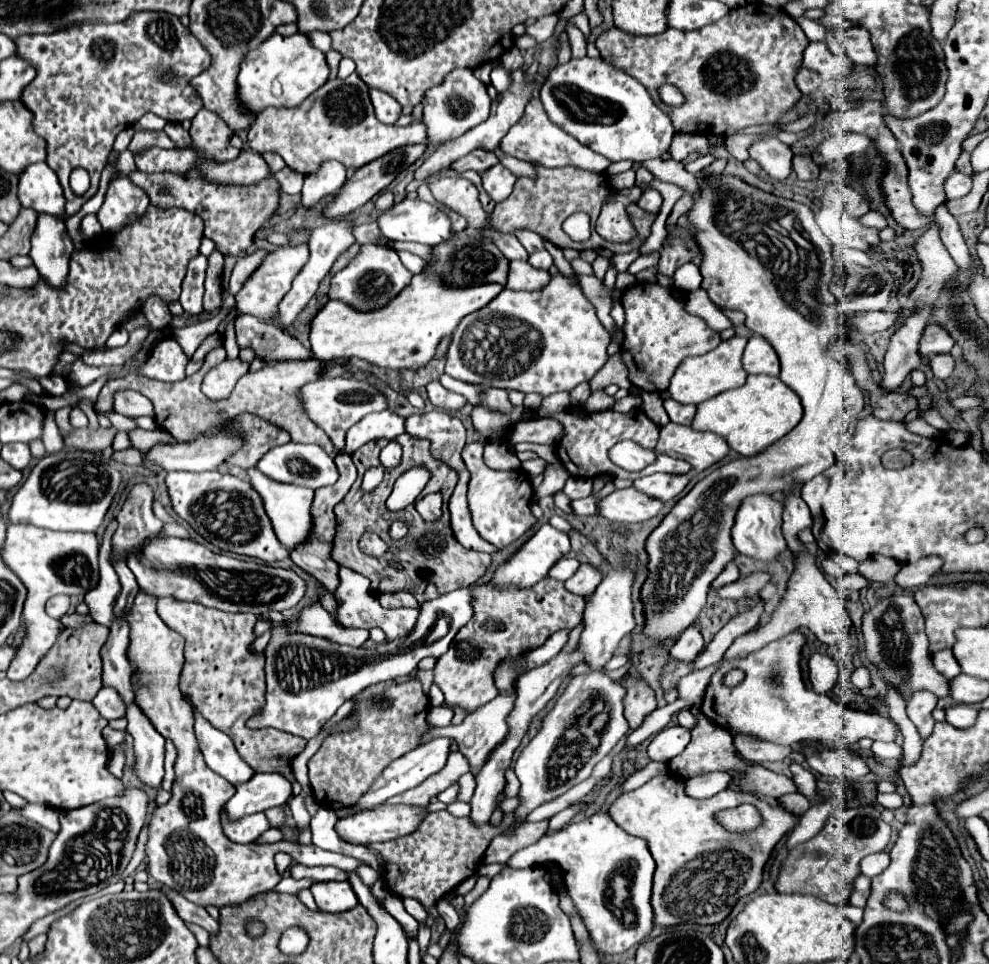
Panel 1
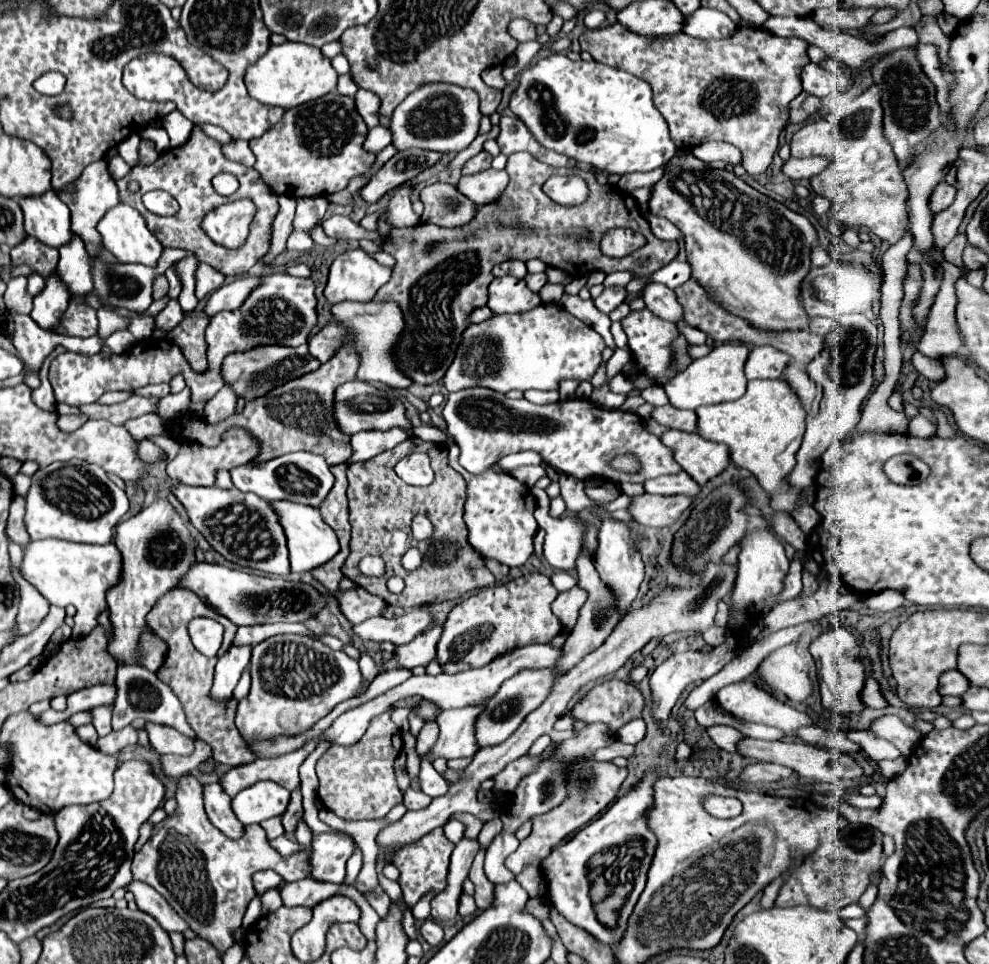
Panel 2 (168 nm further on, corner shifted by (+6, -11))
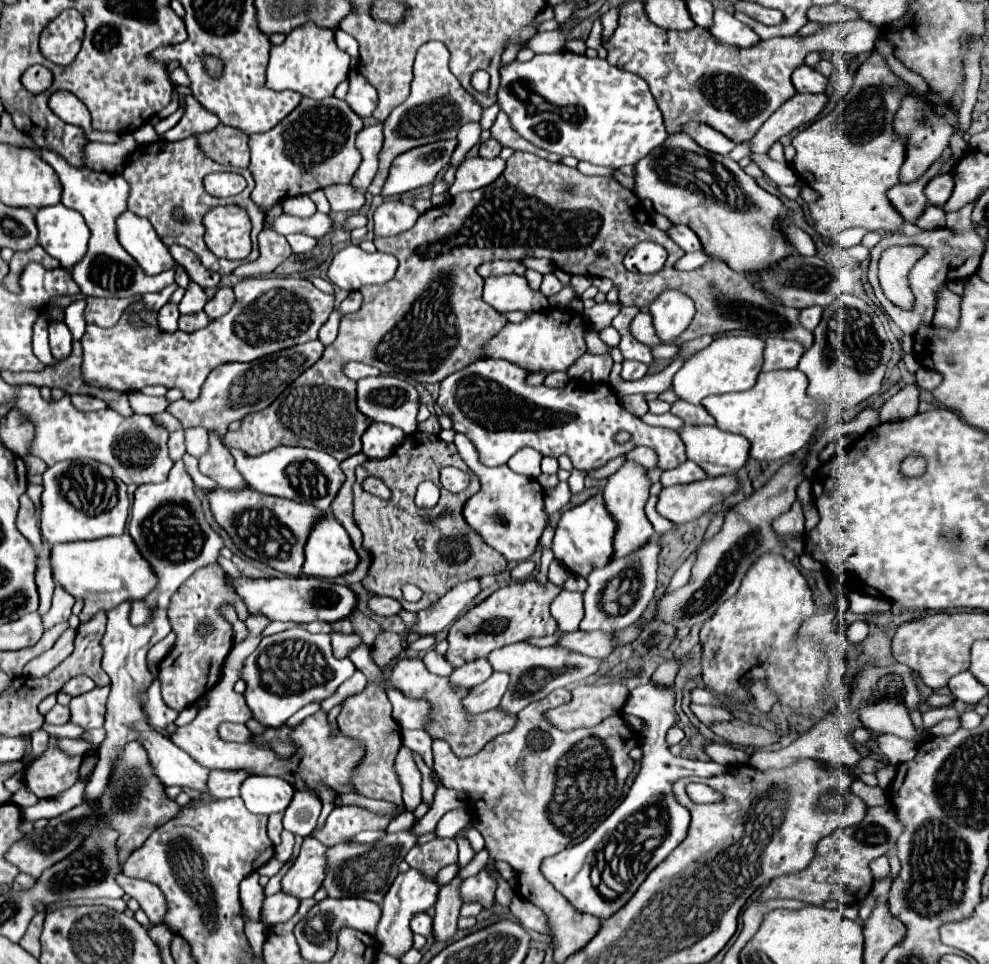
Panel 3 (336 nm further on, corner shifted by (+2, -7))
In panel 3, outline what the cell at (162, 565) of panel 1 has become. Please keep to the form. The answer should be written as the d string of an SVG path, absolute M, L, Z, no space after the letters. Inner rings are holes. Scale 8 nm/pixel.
M231 578L237 594L245 600L251 614L265 614L269 620L291 620L297 624L321 620L321 622L339 622L349 618L357 608L357 594L337 582L327 582L319 578L271 578L271 580L255 580L255 578Z

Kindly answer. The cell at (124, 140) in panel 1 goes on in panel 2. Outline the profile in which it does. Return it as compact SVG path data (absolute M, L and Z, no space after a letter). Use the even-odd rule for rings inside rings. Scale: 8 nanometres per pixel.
M119 154L113 156L113 158L109 158L109 172L111 172L111 176L113 176L115 180L123 178L129 170L131 170L131 166L129 166Z

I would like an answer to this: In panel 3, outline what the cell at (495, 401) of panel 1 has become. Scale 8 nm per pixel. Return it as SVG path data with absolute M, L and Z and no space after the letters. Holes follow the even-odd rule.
M487 358L487 360L473 362L465 368L461 368L459 372L453 372L441 380L437 404L441 406L441 410L447 416L451 416L453 428L457 432L467 434L471 438L471 442L475 442L475 448L479 450L479 458L485 466L507 464L507 460L525 446L535 448L537 452L541 452L545 456L555 456L555 458L561 454L567 454L571 458L573 466L579 470L585 470L585 472L605 466L611 458L625 454L625 452L633 450L635 446L653 448L659 454L659 468L663 468L663 470L675 468L687 460L685 444L679 438L677 430L647 426L641 418L633 416L619 404L619 400L609 384L585 382L585 380L577 378L577 380L569 380L563 388L547 388L543 384L529 386L525 382L525 378L527 378L527 370L521 368L519 364L509 362L509 360ZM619 430L629 432L631 440L625 444L617 444L615 436L619 434Z

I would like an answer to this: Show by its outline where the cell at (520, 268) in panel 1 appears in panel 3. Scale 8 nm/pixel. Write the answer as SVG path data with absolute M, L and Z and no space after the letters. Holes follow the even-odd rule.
M513 274L487 278L483 300L503 314L513 310L541 312L549 308L549 302L541 292L531 290L523 276L513 276Z

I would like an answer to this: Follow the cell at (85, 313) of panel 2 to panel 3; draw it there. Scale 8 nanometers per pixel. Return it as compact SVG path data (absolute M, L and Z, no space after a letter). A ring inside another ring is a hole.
M140 295L129 298L87 298L87 308L85 308L85 320L87 324L97 324L101 328L111 328L123 314L123 310L135 300L140 299Z

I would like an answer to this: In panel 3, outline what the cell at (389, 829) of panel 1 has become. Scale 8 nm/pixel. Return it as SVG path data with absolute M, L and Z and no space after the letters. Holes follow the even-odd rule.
M307 838L301 844L301 852L281 878L281 892L295 898L311 898L325 878L325 850L319 840Z

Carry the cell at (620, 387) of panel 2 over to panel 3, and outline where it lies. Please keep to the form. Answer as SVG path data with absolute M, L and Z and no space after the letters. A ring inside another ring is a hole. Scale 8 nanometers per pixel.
M625 360L625 362L623 362L621 376L623 376L623 380L639 380L639 378L641 378L639 374L645 376L645 372L647 372L647 366L645 366L643 362L637 362L637 360Z

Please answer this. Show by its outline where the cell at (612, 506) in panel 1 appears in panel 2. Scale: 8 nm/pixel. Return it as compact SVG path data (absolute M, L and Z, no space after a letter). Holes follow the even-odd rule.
M641 494L631 498L627 512L633 516L635 522L643 526L665 528L665 526L671 526L689 504L691 504L689 496Z

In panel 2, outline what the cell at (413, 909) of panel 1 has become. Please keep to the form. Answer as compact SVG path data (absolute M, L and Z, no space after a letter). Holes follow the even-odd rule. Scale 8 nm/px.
M433 894L431 896L427 896L427 898L423 898L423 900L419 900L411 910L413 910L413 918L415 920L427 920L429 918L429 902L431 902L431 898L433 898Z

